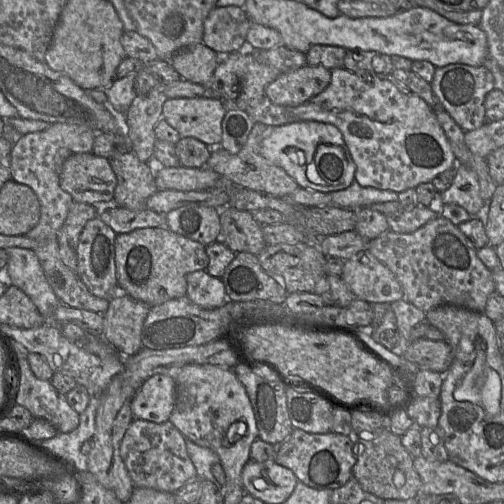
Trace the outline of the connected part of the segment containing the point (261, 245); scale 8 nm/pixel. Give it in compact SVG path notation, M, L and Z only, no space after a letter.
M226 206L220 210L221 238L233 252L249 252L258 256L267 246L253 213Z

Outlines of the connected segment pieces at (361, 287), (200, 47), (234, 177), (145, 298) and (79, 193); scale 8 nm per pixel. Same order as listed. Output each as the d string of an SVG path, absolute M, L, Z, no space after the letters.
M368 249L345 260L341 277L356 299L391 304L404 298L394 273Z
M196 43L176 52L170 62L181 78L209 85L220 58L217 52L204 43Z
M255 123L245 145L236 154L232 154L223 148L212 148L206 167L235 185L280 198L289 196L300 186L284 169L274 165L261 154L261 142L267 129L268 126L263 123Z
M168 227L140 228L117 234L114 242L118 291L150 307L187 295L187 275L206 270L206 247Z
M76 153L68 157L61 169L60 186L69 193L74 202L95 206L113 204L117 177L107 158L91 153Z

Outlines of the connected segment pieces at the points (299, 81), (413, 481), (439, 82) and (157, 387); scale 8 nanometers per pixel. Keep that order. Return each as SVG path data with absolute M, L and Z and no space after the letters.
M305 65L282 73L265 89L266 97L277 105L298 106L325 90L331 82L331 71L323 66Z
M388 428L375 436L355 437L353 452L357 458L353 467L353 478L364 491L383 500L407 500L417 498L422 493L423 483L414 469L414 458L402 445L401 437Z
M455 63L438 67L430 84L442 108L464 131L478 129L487 121L484 101L486 95L494 89L494 77L485 66Z
M156 374L141 385L131 401L134 419L164 423L176 405L176 382L171 376Z

